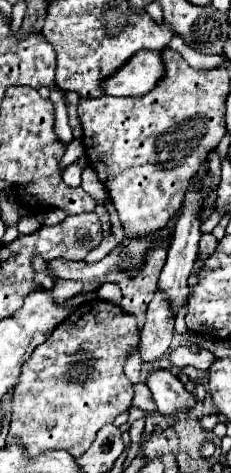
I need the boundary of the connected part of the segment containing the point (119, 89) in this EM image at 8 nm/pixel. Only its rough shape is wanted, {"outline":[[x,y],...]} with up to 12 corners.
{"outline":[[138,52],[104,80],[110,96],[144,96],[164,78],[162,52]]}

